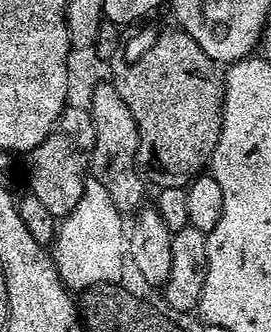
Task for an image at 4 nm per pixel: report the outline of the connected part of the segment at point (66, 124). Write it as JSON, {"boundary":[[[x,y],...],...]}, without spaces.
{"boundary":[[[75,104],[65,106],[56,126],[48,133],[46,140],[38,144],[26,155],[28,161],[27,189],[45,208],[57,216],[68,214],[82,200],[86,175],[90,170],[92,153],[96,147],[96,133],[91,109]]]}

